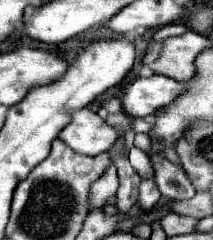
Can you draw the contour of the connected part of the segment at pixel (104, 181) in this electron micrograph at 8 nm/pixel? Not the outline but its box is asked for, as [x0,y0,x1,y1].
[89,162,118,209]

